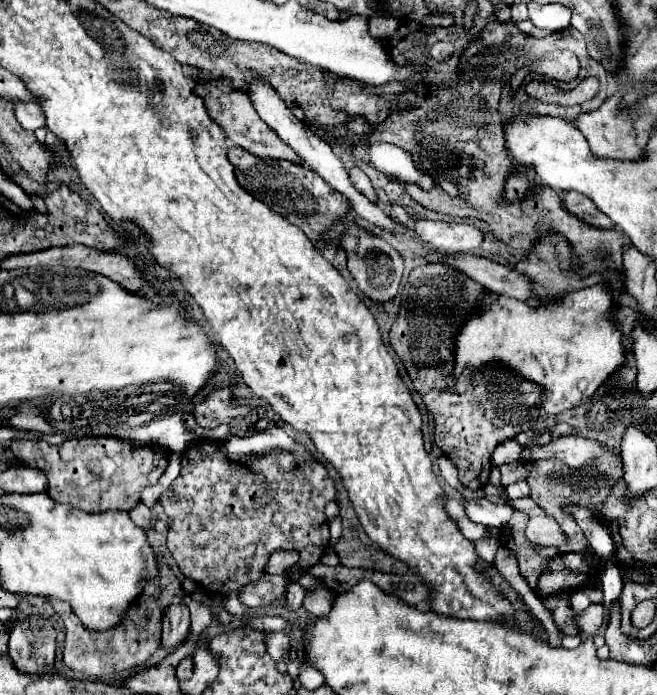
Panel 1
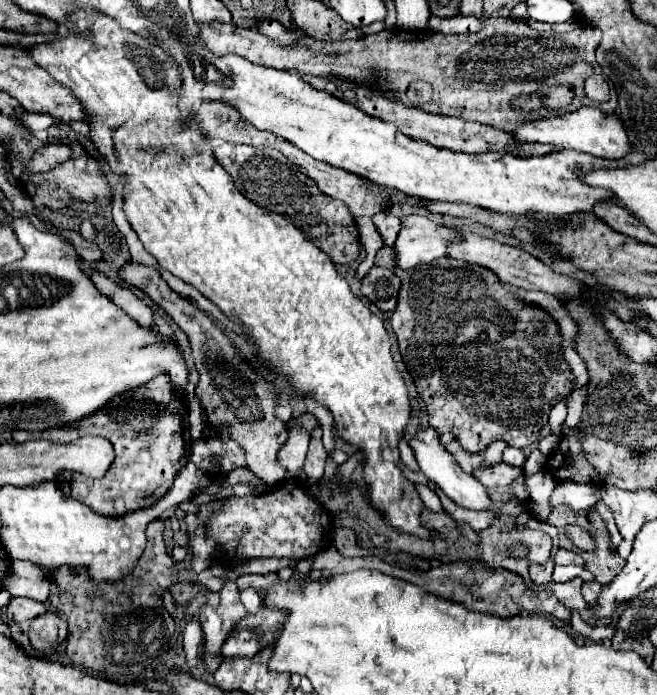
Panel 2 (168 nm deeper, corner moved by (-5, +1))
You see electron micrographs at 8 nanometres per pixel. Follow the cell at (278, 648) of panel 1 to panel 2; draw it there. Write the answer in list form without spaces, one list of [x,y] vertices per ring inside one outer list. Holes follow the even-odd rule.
[[[247,588],[241,592],[241,602],[247,612],[255,614],[255,608],[261,608],[261,592],[257,592],[257,588]]]

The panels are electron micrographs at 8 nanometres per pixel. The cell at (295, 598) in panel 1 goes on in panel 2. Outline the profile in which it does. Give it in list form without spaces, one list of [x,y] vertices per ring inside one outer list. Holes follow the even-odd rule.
[[[261,608],[257,614],[249,614],[239,620],[233,632],[221,646],[223,658],[235,656],[255,656],[259,650],[272,644],[279,635],[279,624],[285,622],[285,612],[269,612],[269,608]]]

